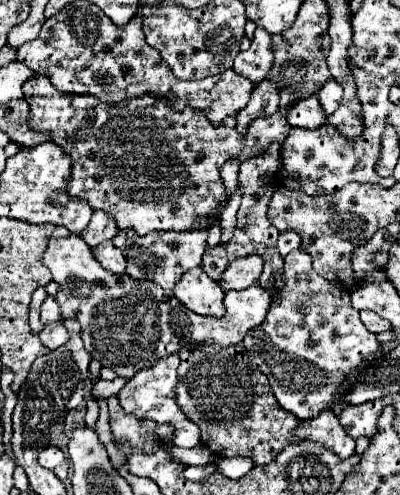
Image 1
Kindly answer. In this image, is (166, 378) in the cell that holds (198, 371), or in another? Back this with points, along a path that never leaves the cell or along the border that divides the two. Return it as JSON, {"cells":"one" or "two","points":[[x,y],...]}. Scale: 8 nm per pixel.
{"cells":"two","points":[[179,355],[181,362],[178,368],[178,383],[175,385],[175,399],[180,410],[200,429],[201,443]]}

